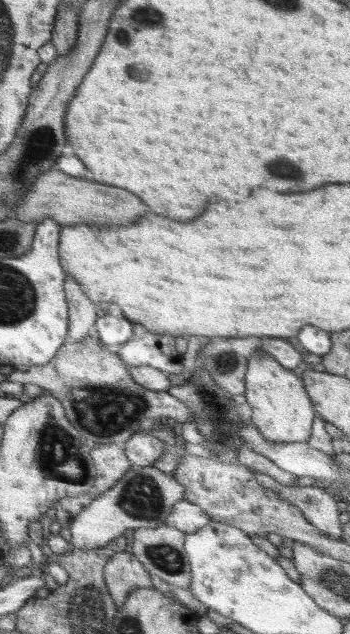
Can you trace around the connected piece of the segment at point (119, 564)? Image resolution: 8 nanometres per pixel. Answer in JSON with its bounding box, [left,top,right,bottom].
[106,551,153,607]

